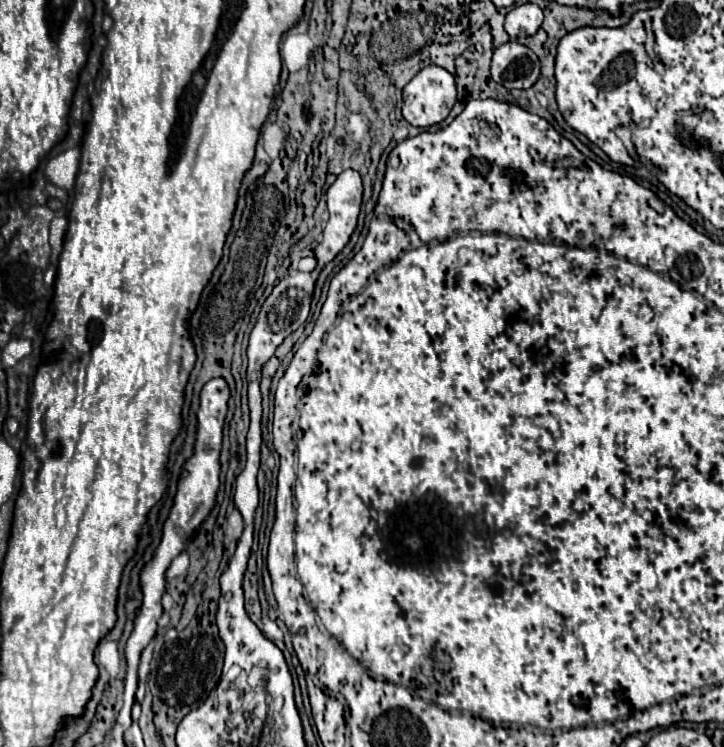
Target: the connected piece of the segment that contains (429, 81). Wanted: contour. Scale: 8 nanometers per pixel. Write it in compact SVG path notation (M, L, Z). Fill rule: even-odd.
M440 66L420 70L402 92L402 116L416 128L440 124L456 104L454 76Z

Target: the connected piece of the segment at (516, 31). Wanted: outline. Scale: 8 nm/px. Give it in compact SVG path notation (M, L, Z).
M522 4L506 14L504 28L512 40L522 40L534 36L542 28L542 16L536 4Z

